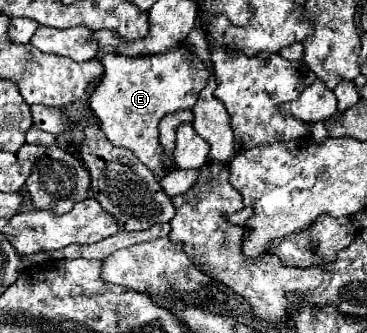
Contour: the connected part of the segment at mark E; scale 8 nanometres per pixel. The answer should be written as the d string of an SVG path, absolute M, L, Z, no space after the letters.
M174 48L156 56L104 56L104 78L92 94L90 108L100 120L100 128L114 146L130 148L156 178L176 170L172 158L164 158L158 144L158 122L172 112L192 108L200 90L208 84L206 64L188 48Z

